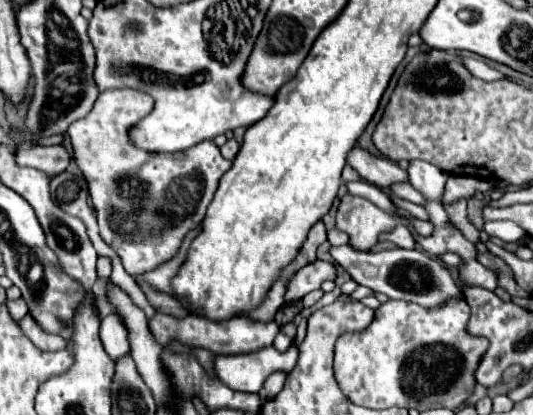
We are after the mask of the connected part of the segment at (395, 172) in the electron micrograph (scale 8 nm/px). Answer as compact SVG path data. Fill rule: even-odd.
M354 145L348 155L348 165L352 165L366 181L388 187L394 181L408 181L408 173L398 167L398 163L386 159L386 157L376 157L368 153L364 147Z

